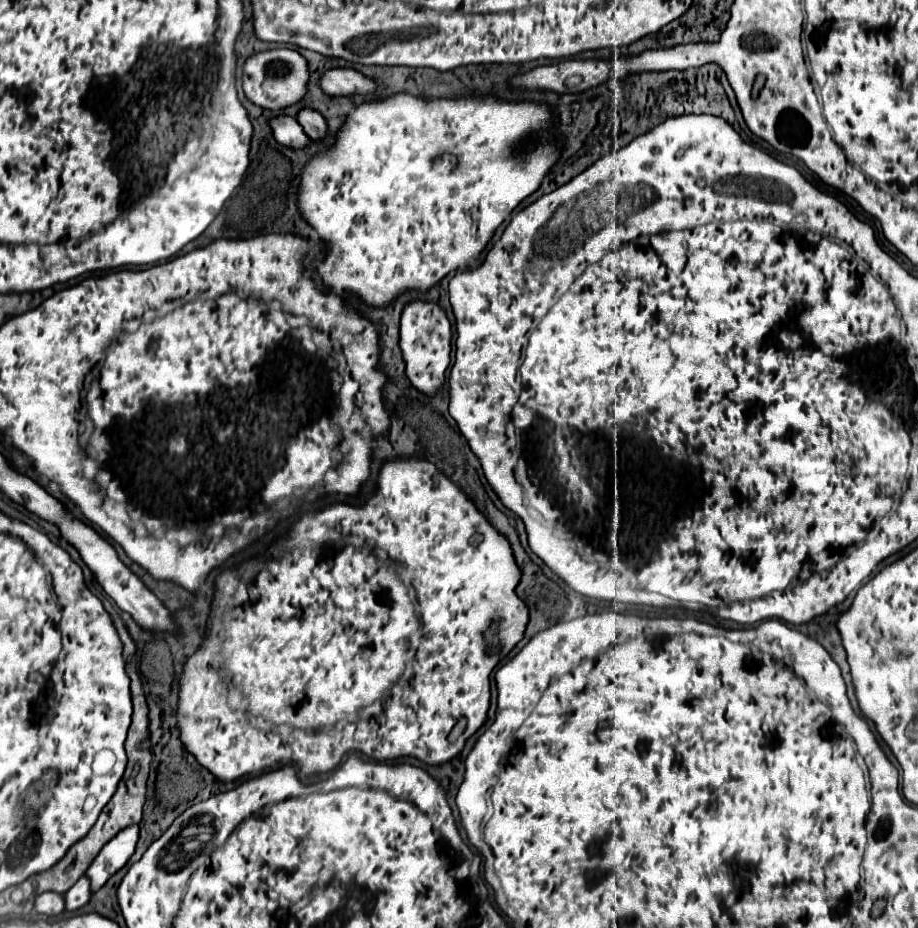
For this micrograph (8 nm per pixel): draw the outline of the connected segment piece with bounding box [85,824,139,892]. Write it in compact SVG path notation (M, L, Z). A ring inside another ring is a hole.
M127 826L123 828L123 832L119 832L119 836L115 836L115 840L109 840L99 856L93 860L89 872L85 872L85 876L89 876L91 880L91 888L93 892L97 892L117 870L121 870L127 860L133 856L135 852L135 844L139 838L139 826Z

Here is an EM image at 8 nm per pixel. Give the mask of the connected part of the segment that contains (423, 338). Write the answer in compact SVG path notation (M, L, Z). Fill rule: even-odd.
M411 300L405 304L401 314L399 346L407 364L407 378L425 396L437 396L443 390L445 372L451 364L451 336L451 322L439 304L425 300Z

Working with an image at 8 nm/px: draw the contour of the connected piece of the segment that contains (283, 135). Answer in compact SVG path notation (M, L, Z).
M277 116L271 120L271 128L273 134L277 138L279 144L295 148L295 150L303 150L307 146L311 146L311 138L305 134L305 130L301 128L301 124L289 116Z

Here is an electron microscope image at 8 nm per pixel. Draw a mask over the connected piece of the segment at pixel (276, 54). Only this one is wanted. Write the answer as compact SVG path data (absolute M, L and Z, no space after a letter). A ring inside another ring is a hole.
M275 48L275 50L267 50L267 52L259 52L255 56L251 56L245 66L243 66L243 90L245 96L271 112L279 112L285 110L293 104L299 104L305 96L307 96L307 82L309 82L309 66L307 60L289 48Z

